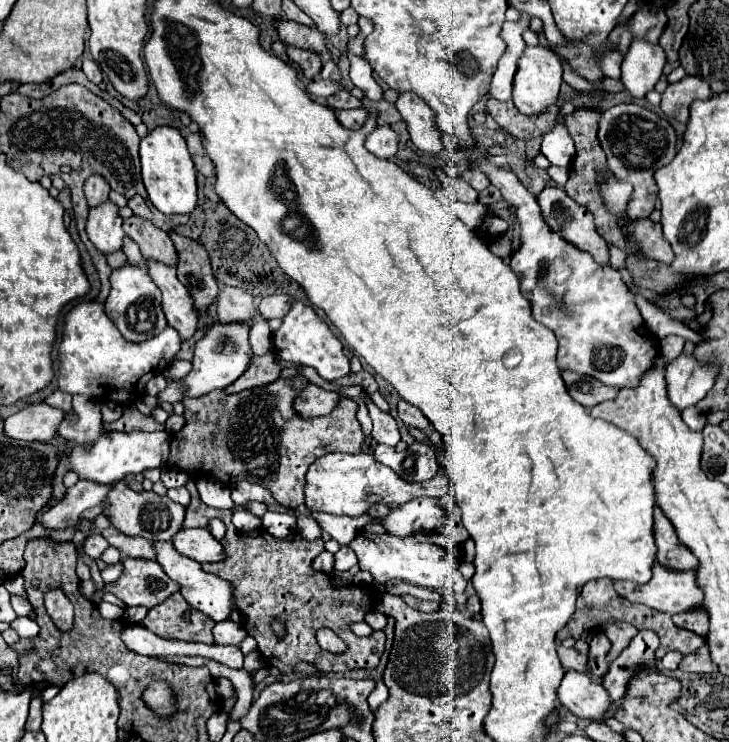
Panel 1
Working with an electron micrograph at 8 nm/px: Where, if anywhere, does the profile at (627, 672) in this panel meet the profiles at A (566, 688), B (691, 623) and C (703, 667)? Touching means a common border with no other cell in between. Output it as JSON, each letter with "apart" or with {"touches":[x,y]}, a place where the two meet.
{"A":{"touches":[606,691]},"B":"apart","C":"apart"}

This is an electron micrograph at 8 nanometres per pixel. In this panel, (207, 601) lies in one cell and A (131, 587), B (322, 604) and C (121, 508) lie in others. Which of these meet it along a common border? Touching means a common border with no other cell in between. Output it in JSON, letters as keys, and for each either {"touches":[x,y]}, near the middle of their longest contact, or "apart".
{"A":{"touches":[167,575]},"B":{"touches":[223,580]},"C":{"touches":[161,540]}}

